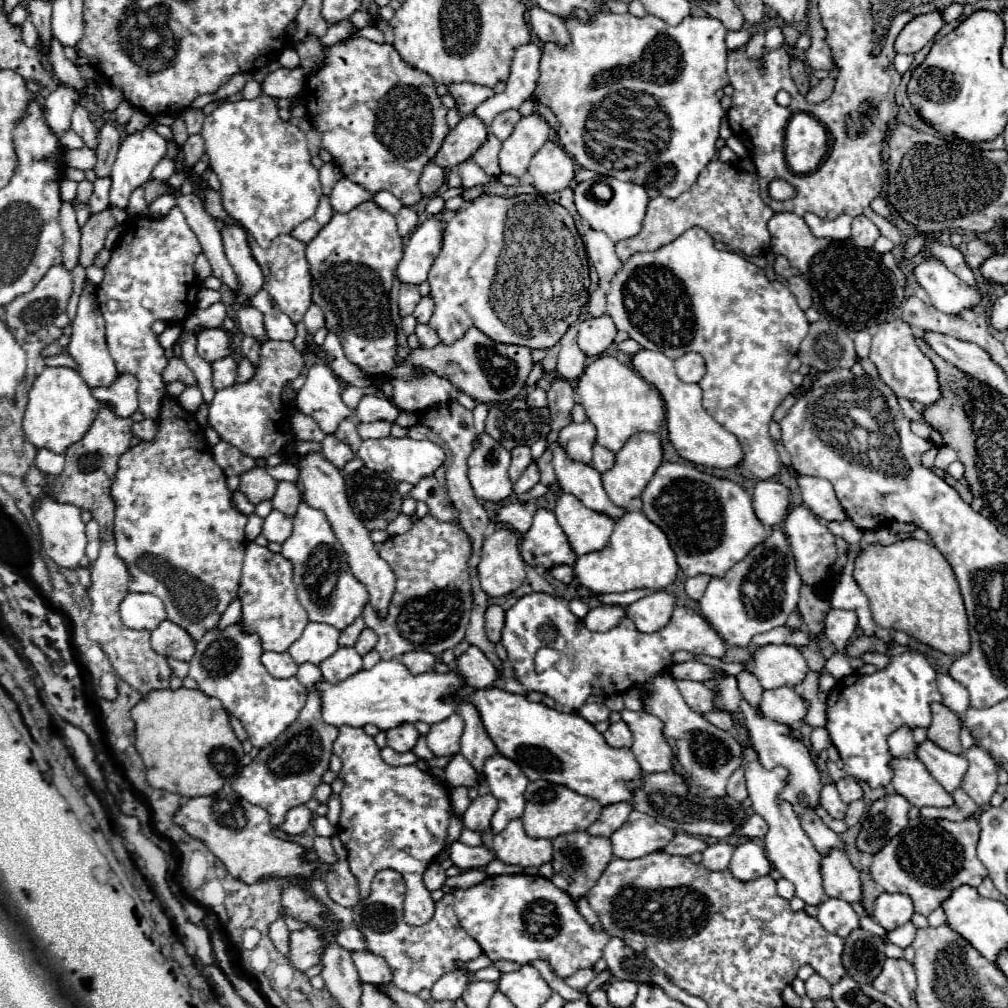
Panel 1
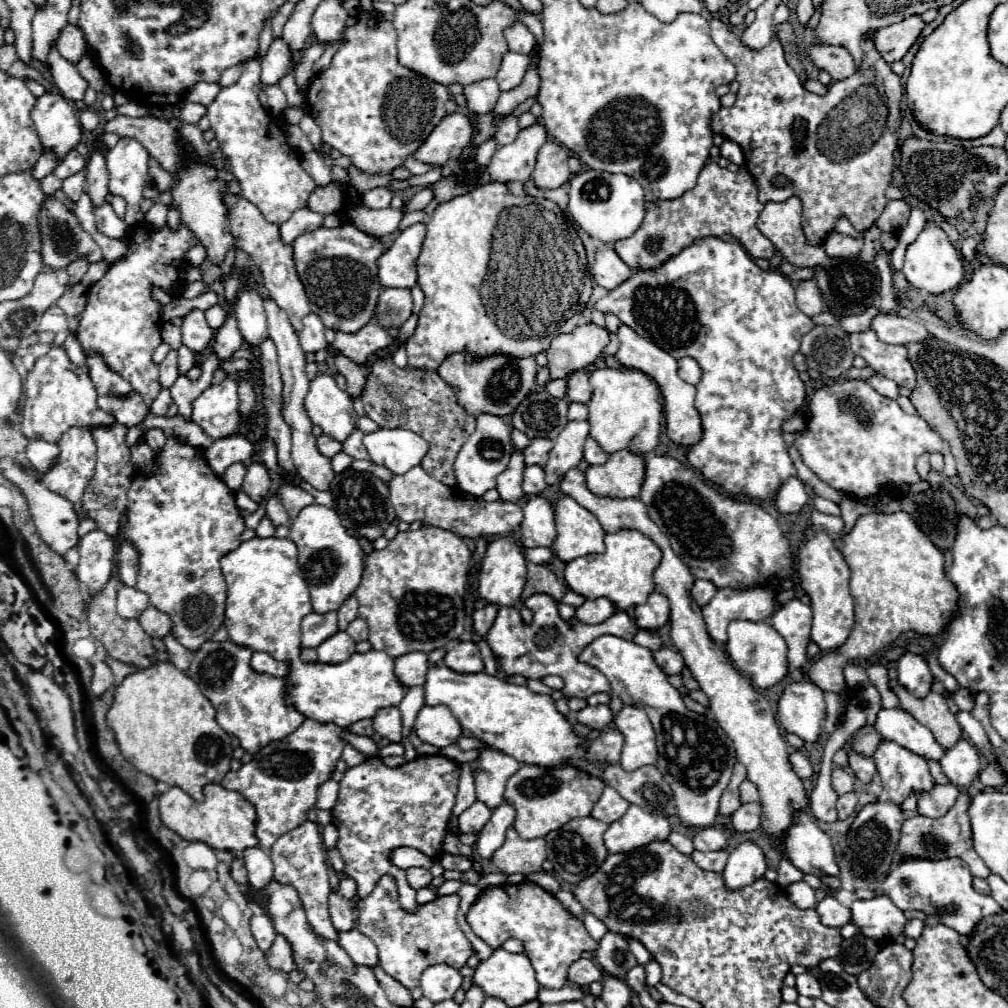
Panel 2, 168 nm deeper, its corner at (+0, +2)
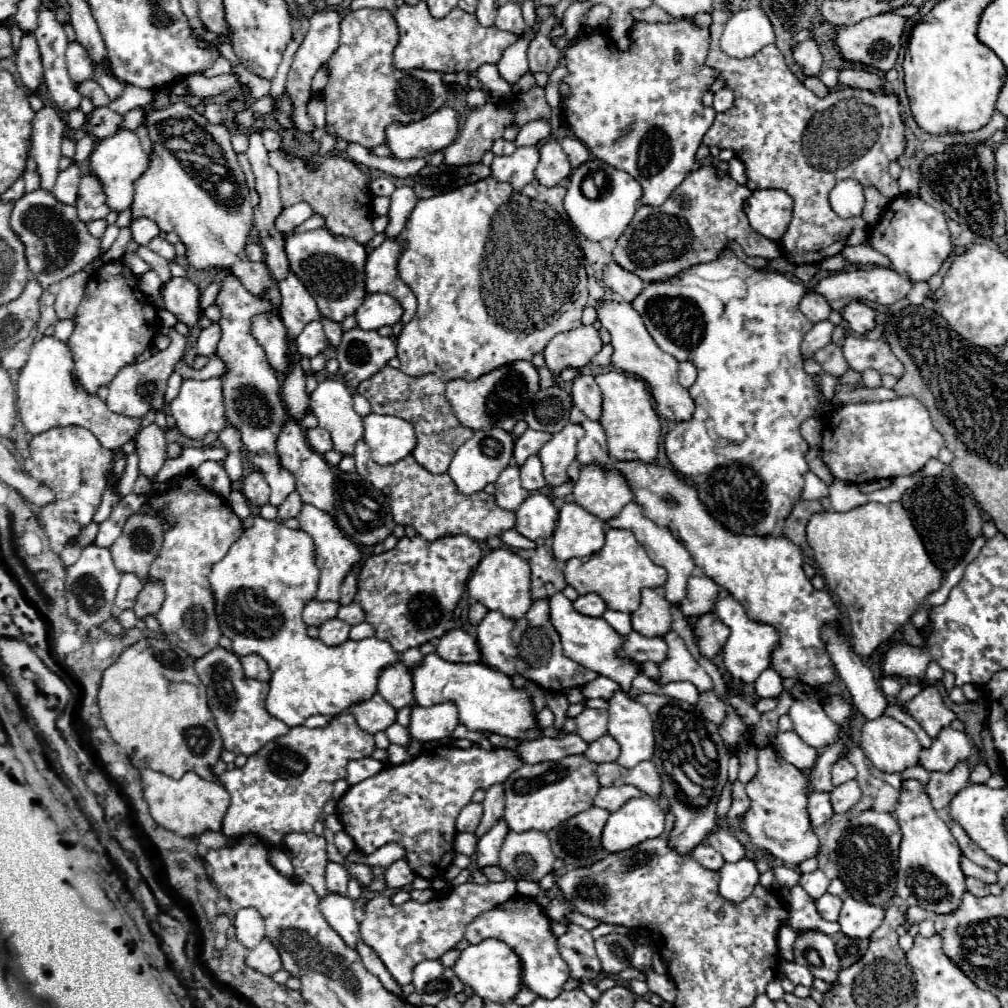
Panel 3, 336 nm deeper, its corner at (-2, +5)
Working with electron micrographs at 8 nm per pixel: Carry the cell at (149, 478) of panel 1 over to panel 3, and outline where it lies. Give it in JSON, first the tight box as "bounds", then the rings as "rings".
{"bounds":[140,476,242,658],"rings":[[[182,476],[174,480],[170,492],[152,496],[140,512],[144,514],[164,514],[170,520],[170,528],[164,536],[164,546],[150,568],[152,580],[164,582],[164,602],[156,612],[156,620],[174,646],[186,650],[192,658],[202,658],[206,652],[214,650],[220,640],[220,628],[214,612],[214,598],[208,582],[212,564],[222,560],[230,546],[242,534],[242,522],[230,510],[226,500],[204,490],[196,480]]]}

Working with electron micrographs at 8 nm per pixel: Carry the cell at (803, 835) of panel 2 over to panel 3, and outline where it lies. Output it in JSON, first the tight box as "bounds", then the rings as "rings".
{"bounds":[742,746,818,864],"rings":[[[764,746],[758,748],[758,774],[746,782],[746,794],[750,798],[750,808],[744,814],[744,822],[742,822],[742,830],[750,836],[752,844],[768,850],[770,854],[774,854],[776,858],[780,858],[786,864],[800,864],[806,858],[812,858],[818,854],[818,836],[812,830],[810,824],[810,816],[808,816],[808,780],[806,774],[802,770],[798,770],[796,766],[788,764],[774,746]]]}

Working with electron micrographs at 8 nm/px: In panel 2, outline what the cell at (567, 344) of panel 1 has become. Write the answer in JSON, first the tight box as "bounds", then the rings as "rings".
{"bounds":[566,369,592,403],"rings":[[[586,369],[572,371],[572,375],[568,375],[566,381],[568,381],[568,401],[586,403],[590,399],[592,387],[588,383],[588,371]]]}

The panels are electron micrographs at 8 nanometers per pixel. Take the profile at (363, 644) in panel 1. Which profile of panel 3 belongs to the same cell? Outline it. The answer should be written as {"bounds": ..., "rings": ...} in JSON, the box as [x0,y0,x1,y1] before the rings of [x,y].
{"bounds":[338,602,364,626],"rings":[[[352,602],[352,604],[348,604],[348,606],[340,606],[338,618],[354,626],[354,624],[358,624],[358,622],[364,622],[364,610],[360,608],[358,602]]]}

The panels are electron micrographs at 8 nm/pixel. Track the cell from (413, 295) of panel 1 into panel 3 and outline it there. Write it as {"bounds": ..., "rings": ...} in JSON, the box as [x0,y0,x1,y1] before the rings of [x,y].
{"bounds":[354,294,400,330],"rings":[[[370,294],[354,314],[356,326],[362,330],[378,330],[382,326],[392,326],[400,320],[400,316],[400,304],[388,294]]]}

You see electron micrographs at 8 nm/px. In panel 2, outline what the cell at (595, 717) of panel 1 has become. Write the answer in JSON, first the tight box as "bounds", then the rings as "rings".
{"bounds":[576,705,614,729],"rings":[[[588,705],[588,707],[584,707],[584,709],[576,715],[576,719],[578,719],[582,725],[588,725],[588,727],[592,727],[592,729],[602,729],[602,727],[606,727],[606,725],[614,719],[614,715],[612,715],[612,711],[610,711],[606,705],[596,705],[596,707]]]}

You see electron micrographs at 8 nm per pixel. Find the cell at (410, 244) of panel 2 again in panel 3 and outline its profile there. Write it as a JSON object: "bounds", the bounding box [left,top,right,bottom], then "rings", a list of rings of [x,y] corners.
{"bounds":[366,238,416,324],"rings":[[[388,238],[372,250],[366,258],[366,292],[368,294],[390,294],[404,310],[400,324],[408,324],[412,316],[416,314],[416,296],[412,290],[400,280],[396,264],[400,256],[400,240],[398,238]]]}

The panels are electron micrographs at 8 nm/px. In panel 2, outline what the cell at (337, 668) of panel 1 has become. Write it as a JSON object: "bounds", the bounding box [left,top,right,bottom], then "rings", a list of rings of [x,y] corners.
{"bounds":[316,631,356,663],"rings":[[[338,631],[336,635],[332,635],[324,643],[320,643],[316,651],[318,651],[320,663],[344,663],[344,659],[348,659],[348,655],[356,653],[356,643],[350,639],[348,633]]]}

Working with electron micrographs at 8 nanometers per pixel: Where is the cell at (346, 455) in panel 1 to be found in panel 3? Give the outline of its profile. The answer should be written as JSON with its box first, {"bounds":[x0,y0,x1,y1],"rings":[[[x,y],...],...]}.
{"bounds":[306,428,332,454],"rings":[[[310,428],[306,430],[306,440],[310,444],[310,448],[318,454],[324,454],[328,450],[332,450],[332,440],[330,434],[324,428]]]}

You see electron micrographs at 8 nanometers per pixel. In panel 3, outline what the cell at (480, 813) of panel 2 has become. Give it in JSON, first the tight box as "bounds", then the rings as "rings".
{"bounds":[456,804,482,832],"rings":[[[466,804],[456,820],[456,830],[458,832],[474,832],[478,828],[478,822],[482,818],[482,804]]]}

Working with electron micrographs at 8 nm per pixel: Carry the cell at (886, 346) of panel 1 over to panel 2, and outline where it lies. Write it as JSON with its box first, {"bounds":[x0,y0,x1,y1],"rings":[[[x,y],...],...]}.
{"bounds":[850,329,916,387],"rings":[[[872,329],[864,333],[852,333],[850,345],[852,351],[862,355],[876,373],[896,381],[900,387],[916,387],[916,371],[908,359],[906,345],[880,343]]]}

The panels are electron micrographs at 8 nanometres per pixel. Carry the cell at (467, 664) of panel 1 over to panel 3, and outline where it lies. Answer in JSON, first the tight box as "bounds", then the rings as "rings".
{"bounds":[436,628,480,662],"rings":[[[456,628],[436,640],[436,654],[448,662],[480,662],[480,650],[474,636]]]}

